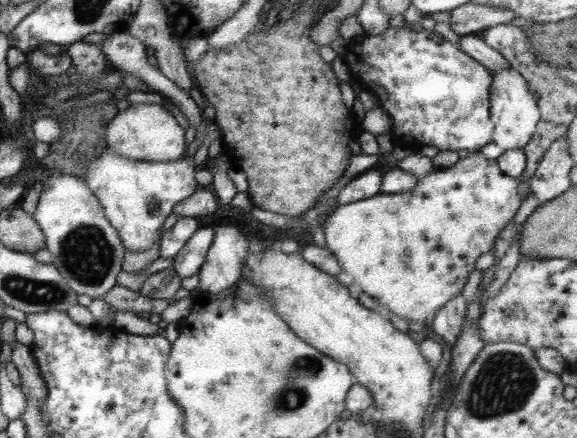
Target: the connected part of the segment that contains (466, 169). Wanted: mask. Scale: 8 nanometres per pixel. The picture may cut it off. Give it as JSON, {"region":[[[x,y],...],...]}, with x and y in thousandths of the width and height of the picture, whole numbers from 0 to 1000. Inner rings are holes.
{"region":[[[828,345],[813,347],[804,361],[769,388],[749,388],[733,400],[711,436],[679,443],[652,443],[634,454],[584,470],[574,491],[563,495],[558,527],[562,532],[563,564],[586,594],[594,614],[594,632],[603,642],[614,642],[624,655],[627,671],[645,678],[655,689],[652,696],[666,699],[678,717],[698,726],[705,735],[721,735],[742,742],[752,728],[752,717],[766,696],[780,687],[780,678],[797,671],[801,653],[808,646],[811,628],[821,619],[821,596],[835,578],[851,573],[851,564],[863,530],[886,505],[898,477],[903,454],[899,450],[899,422],[891,406],[873,400],[861,379],[858,363],[846,363]]]}

